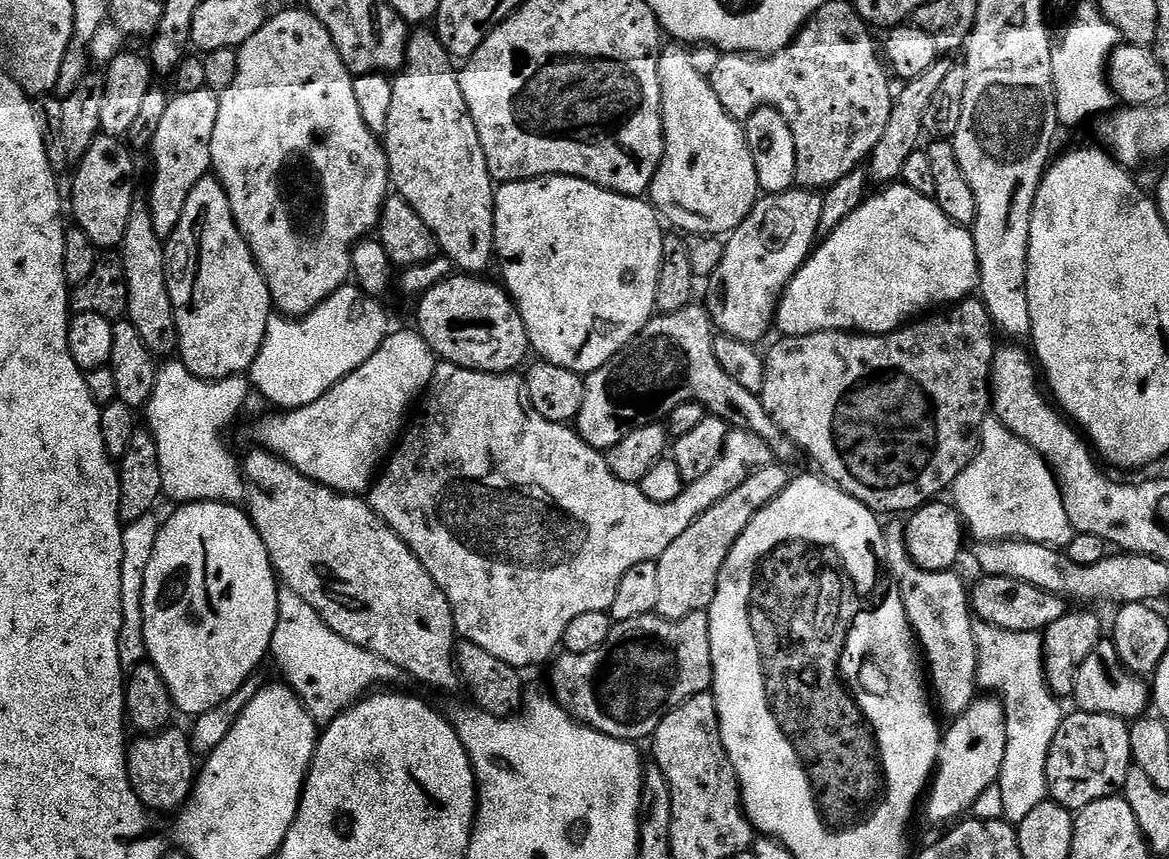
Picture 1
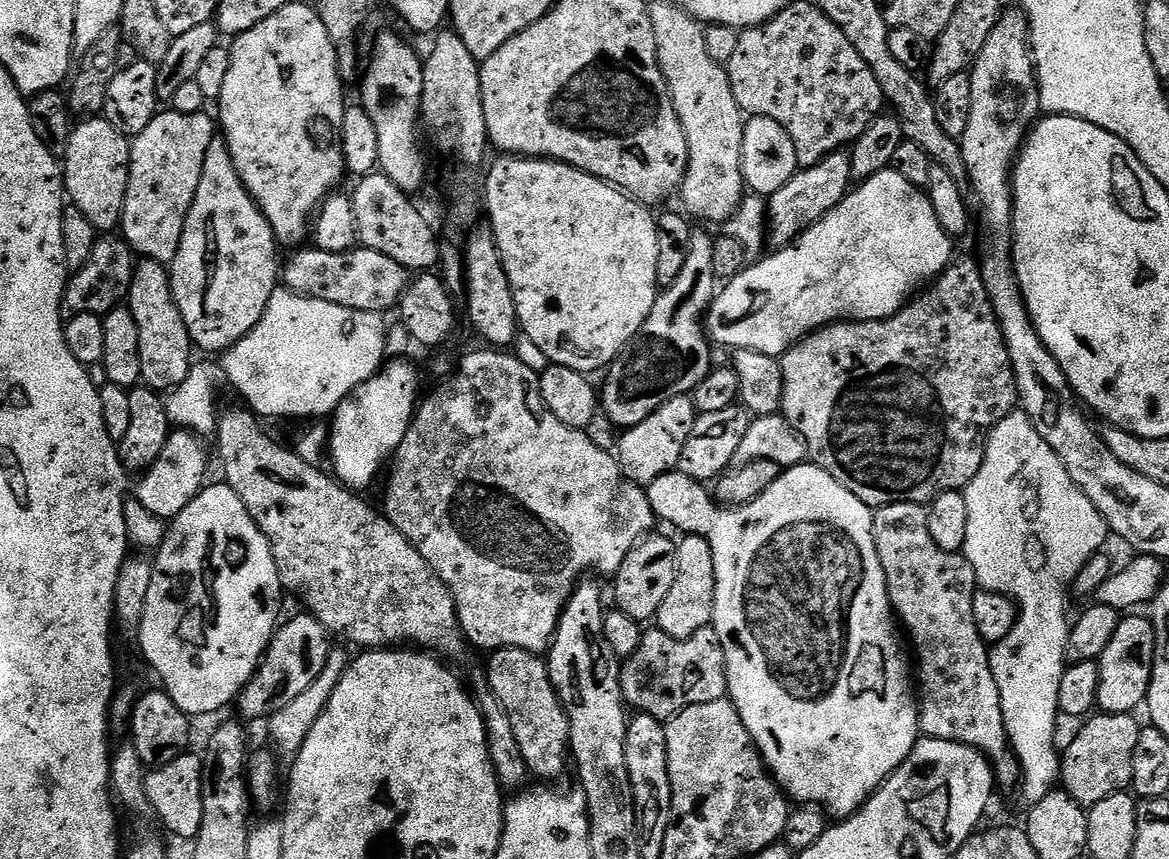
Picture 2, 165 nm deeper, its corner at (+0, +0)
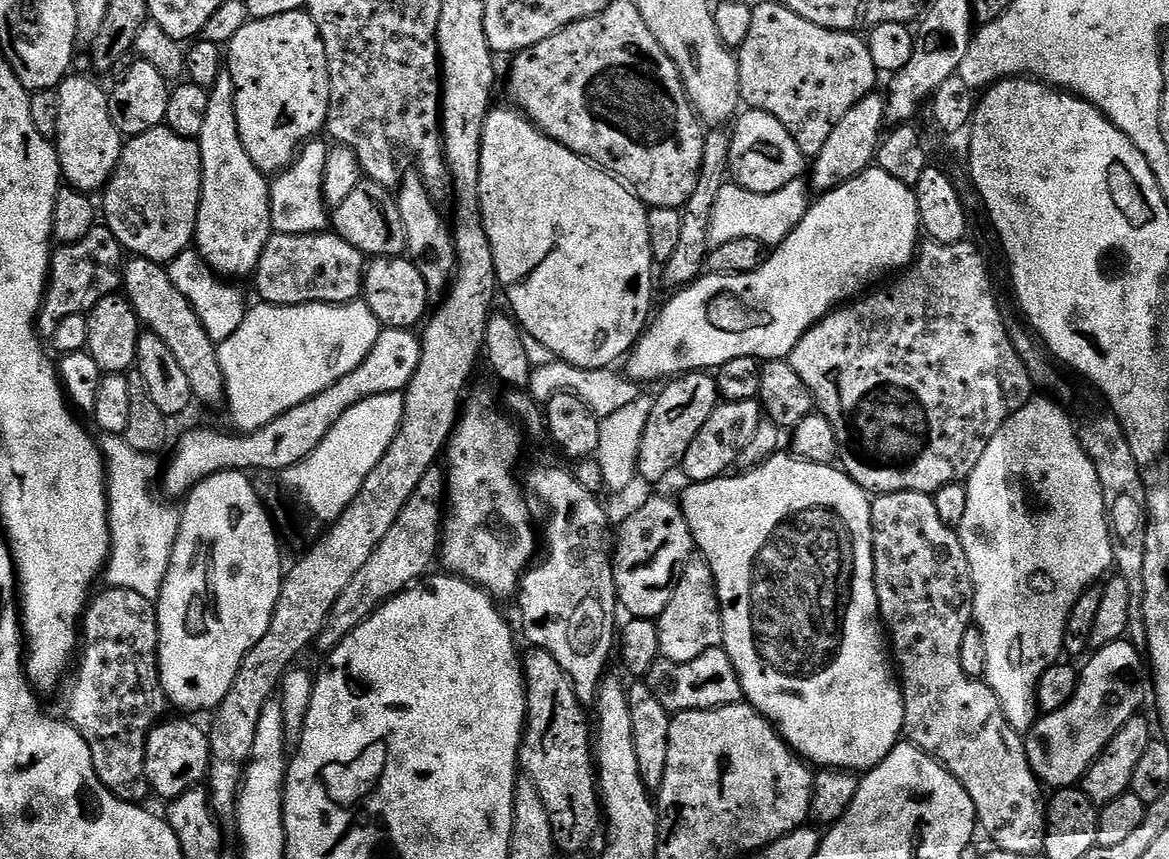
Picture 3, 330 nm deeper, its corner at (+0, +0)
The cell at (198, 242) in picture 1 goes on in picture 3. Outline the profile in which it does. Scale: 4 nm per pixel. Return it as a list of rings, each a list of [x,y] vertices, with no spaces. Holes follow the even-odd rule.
[[[227,70],[221,72],[209,91],[206,122],[198,143],[202,154],[202,190],[194,248],[221,277],[251,277],[273,235],[268,193],[270,180],[254,166],[250,154],[246,154],[246,146],[242,146],[236,117],[236,91]]]

